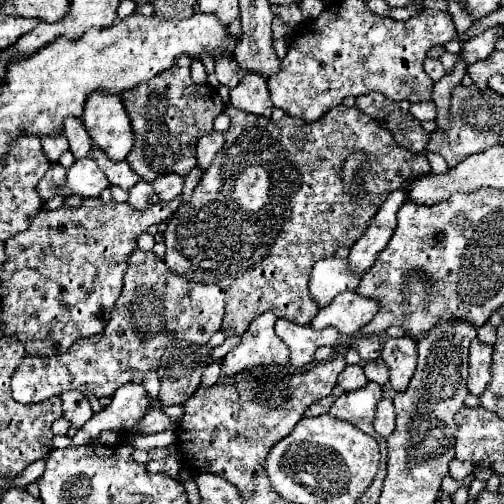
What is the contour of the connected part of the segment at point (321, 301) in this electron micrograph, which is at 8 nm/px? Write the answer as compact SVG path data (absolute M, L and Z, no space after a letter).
M326 258L318 260L310 274L310 296L318 304L318 308L326 308L338 294L346 290L356 290L360 278L346 270L346 260L340 258Z

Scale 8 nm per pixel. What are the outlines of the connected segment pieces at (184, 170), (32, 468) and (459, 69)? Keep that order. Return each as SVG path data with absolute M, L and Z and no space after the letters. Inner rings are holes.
M180 56L168 72L160 72L160 76L154 76L152 80L138 84L136 88L120 94L124 100L124 106L128 110L128 116L132 120L132 130L134 130L134 148L128 154L126 162L146 182L152 182L156 176L168 174L168 172L178 174L178 176L186 176L196 166L196 140L200 136L212 132L214 118L218 114L222 114L222 110L224 110L224 102L220 100L218 92L212 86L208 86L208 84L196 86L192 82L190 62L192 62L190 56Z
M44 458L42 460L36 460L36 462L32 462L16 480L14 480L14 484L12 486L18 486L18 488L26 488L30 482L34 482L42 472L44 472L44 466L46 466L46 462L44 462Z
M458 54L458 60L452 68L450 74L446 74L440 82L434 84L434 90L432 90L432 100L436 104L436 110L438 110L438 116L436 116L436 124L440 130L446 130L448 126L448 108L450 108L450 98L452 98L452 88L458 86L466 74L466 68L468 68L468 62L462 58L462 54Z

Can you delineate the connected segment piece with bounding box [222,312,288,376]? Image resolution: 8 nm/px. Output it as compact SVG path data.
M264 312L262 316L258 316L248 326L248 330L244 332L242 342L224 356L222 374L226 374L226 376L238 374L242 370L248 370L248 368L254 368L254 366L260 366L260 364L288 364L288 348L286 348L286 344L274 332L274 322L276 320L278 318L272 312Z

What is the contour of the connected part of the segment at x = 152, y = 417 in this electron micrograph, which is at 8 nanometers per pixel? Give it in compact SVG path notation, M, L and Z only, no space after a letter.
M150 408L150 412L144 416L144 420L140 420L140 424L136 424L136 428L132 432L156 434L156 432L168 430L170 426L172 426L172 420L160 408Z

